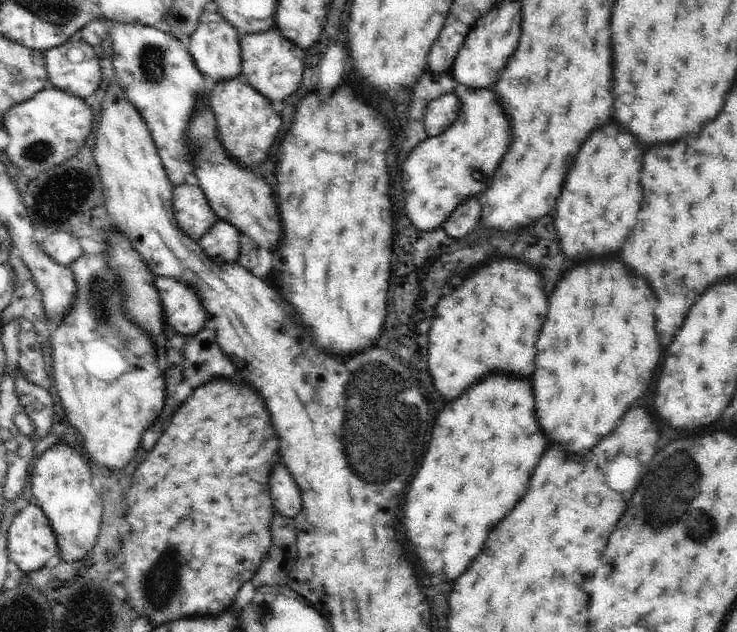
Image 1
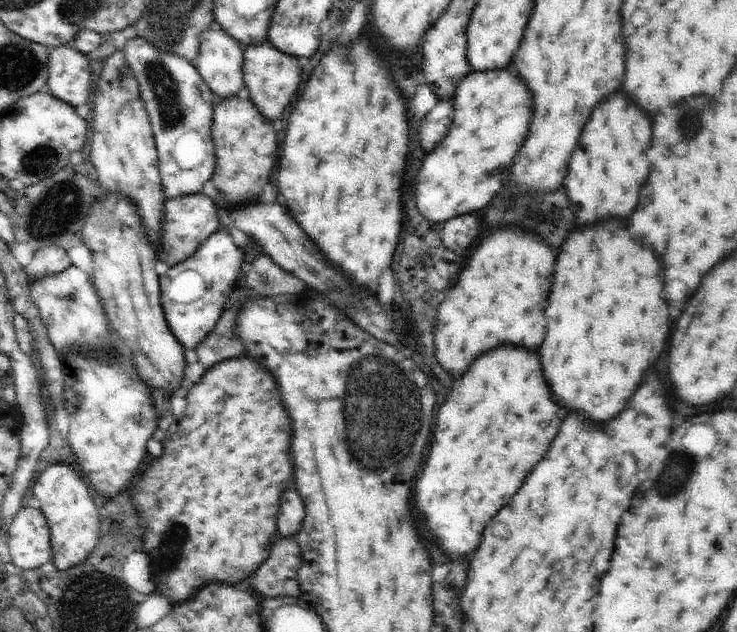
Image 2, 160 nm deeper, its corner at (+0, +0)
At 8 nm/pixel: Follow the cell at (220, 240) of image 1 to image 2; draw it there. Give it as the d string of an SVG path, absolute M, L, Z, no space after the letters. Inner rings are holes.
M220 228L208 236L190 258L178 262L167 274L160 276L161 302L166 323L183 348L195 351L196 346L212 331L235 294L241 280L239 274L243 262L244 254L238 250L232 235L227 228Z

